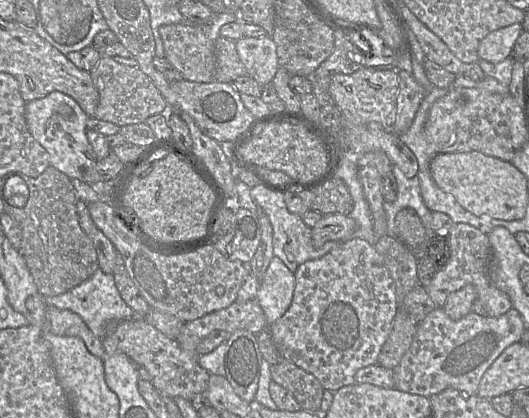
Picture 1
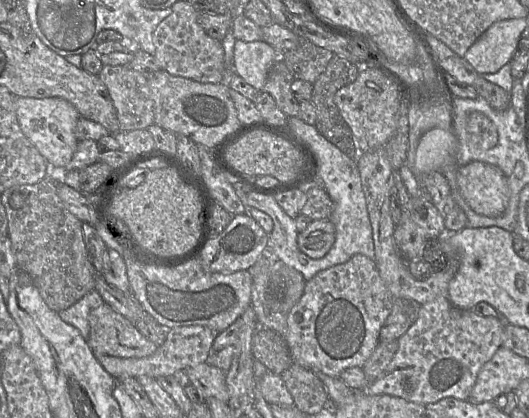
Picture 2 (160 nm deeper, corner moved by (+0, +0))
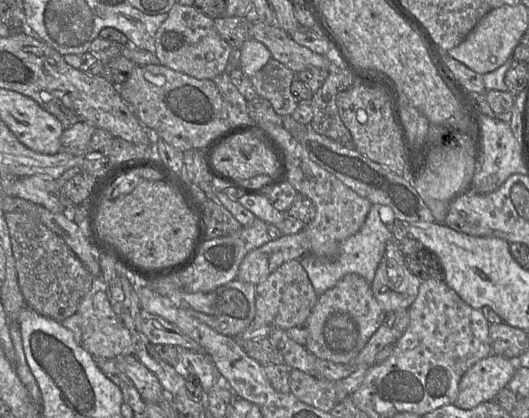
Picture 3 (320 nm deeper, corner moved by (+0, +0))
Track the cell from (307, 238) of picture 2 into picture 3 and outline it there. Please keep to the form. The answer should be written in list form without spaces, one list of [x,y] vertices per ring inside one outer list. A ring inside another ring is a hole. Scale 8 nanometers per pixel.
[[[304,229],[296,234],[282,235],[277,240],[270,240],[264,245],[248,252],[239,265],[236,279],[257,285],[264,281],[283,263],[299,259],[310,253],[310,240]]]

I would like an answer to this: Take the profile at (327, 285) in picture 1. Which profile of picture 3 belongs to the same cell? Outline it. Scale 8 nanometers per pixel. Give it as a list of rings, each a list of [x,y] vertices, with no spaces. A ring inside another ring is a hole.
[[[350,273],[334,287],[318,296],[305,327],[308,329],[306,349],[317,358],[336,364],[352,365],[371,336],[382,325],[387,311],[374,297],[371,283]]]

